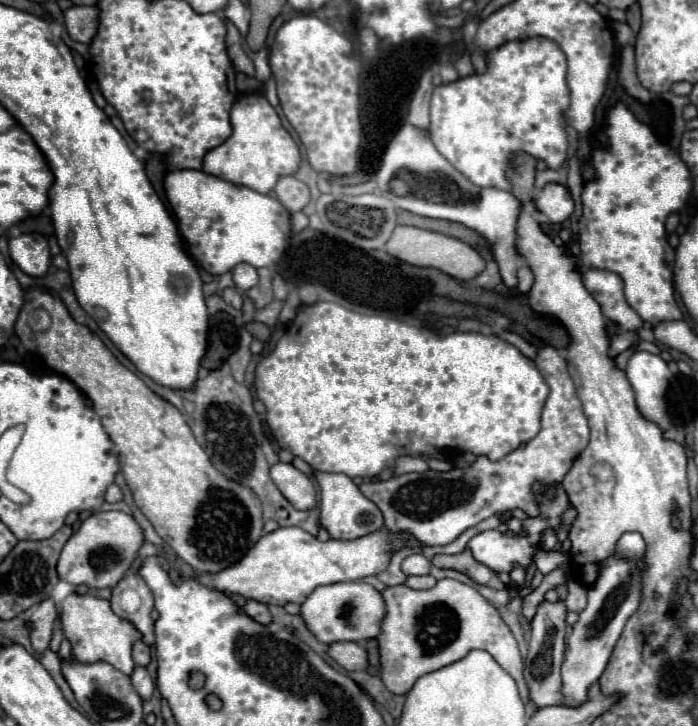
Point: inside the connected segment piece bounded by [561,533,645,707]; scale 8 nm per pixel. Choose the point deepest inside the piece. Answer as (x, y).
(589, 646)

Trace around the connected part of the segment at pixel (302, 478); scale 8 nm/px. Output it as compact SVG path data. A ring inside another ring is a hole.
M279 461L271 467L269 473L277 489L295 509L311 509L315 505L315 487L311 479L299 469L295 469L291 463Z

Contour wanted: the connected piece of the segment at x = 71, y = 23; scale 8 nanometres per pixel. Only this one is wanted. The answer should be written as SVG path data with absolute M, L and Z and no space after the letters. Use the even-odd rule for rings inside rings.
M69 7L63 13L67 33L73 41L89 43L97 31L97 9L95 7Z

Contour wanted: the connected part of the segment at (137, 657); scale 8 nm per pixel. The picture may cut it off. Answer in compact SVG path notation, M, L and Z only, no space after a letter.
M137 641L133 645L133 661L137 665L141 665L141 667L147 667L151 663L151 649L149 649L149 645L145 645L143 641Z

